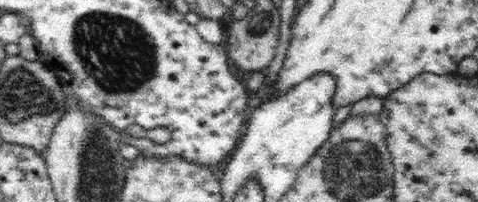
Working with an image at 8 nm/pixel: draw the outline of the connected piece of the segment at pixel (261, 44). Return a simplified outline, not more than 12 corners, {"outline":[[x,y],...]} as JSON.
{"outline":[[245,19],[225,33],[229,58],[241,73],[266,71],[279,26],[253,36]]}

